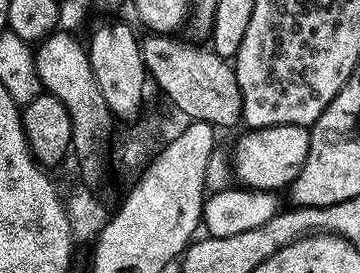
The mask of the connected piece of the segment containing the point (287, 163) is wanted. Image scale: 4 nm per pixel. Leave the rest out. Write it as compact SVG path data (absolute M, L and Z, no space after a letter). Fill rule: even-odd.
M275 125L265 129L253 129L245 132L245 137L236 145L236 154L232 157L232 165L236 168L236 177L241 186L250 189L266 189L269 191L287 190L292 180L304 169L310 151L309 130L303 125Z

